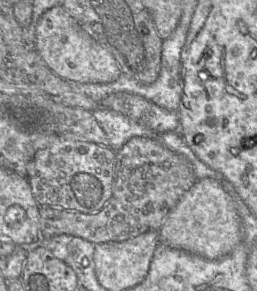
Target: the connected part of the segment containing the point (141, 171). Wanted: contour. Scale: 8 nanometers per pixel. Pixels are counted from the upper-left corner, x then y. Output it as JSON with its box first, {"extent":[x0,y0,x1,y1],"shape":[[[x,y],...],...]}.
{"extent":[40,137,195,244],"shape":[[[132,137],[116,152],[113,193],[98,212],[87,214],[53,206],[40,206],[40,236],[71,235],[93,244],[123,242],[149,230],[159,231],[171,209],[195,183],[191,163],[161,141]]]}

